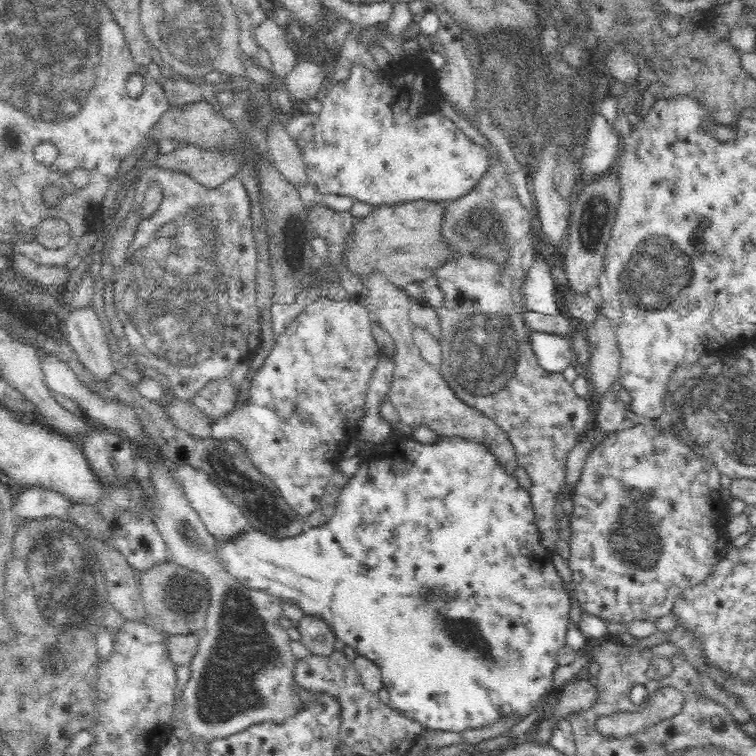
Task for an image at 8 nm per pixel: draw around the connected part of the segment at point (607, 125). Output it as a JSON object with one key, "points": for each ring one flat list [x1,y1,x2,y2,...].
{"points":[[600,113,593,115,592,126,584,145,582,158,582,179,578,185,587,181,590,176,609,171,617,166,616,154,622,146,622,132]]}

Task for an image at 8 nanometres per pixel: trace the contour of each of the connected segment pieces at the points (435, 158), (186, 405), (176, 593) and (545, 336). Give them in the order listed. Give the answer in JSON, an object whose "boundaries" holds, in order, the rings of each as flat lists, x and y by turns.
{"boundaries":[[[419,50,417,55,404,53,403,55,400,55,397,59,393,58,393,62,388,69,381,68,380,66,378,66,376,61,368,65,368,63,366,63,364,59,362,59,361,61,360,59,354,59,352,61,352,66,350,66,350,75,348,76,348,78,345,81,340,82,339,84,336,84,331,87,327,87,327,89,323,91,323,93,320,95,320,101,321,101,320,114,315,118,314,122,312,122,313,131,314,131,313,140,307,144,302,145,302,153,303,153,302,158,304,162,304,171,307,174,307,181,310,184,312,184,313,187,320,189,320,192,324,194,330,193,330,194,339,194,342,196,350,196,350,198,352,198,352,200,354,200,355,202,367,203,372,207,378,206,379,204,382,204,382,203,394,204,394,203,401,203,406,201,426,200,426,199,428,199,429,201,435,201,436,203,445,203,447,201,451,201,452,199,458,198,463,194,466,194,471,188,474,188,474,185,478,182,478,179,482,176,482,173,486,171,486,168,488,166,487,148,480,144,476,144,476,142,474,142,474,140,472,140,472,138,470,138,470,136,468,136,468,134,466,134,464,130,461,130,460,128,458,128,458,124,456,124,456,122,454,122,454,120,452,120,450,116,446,116,446,112,442,112,442,106,440,106,440,104,442,104,444,100,443,100,442,93,440,93,440,83,438,83,438,80,440,80,440,77,438,77,439,70,434,69,431,65,427,64,427,62,420,55,420,51,421,50]],[[177,399,170,406,166,407,174,427,185,431,193,437,213,436,215,419,208,416,205,410,198,407,194,401]],[[171,561,154,566,140,578,142,602,151,622,164,628,168,635,195,635,205,627,206,609,209,603,207,584,199,574,194,574]],[[535,331,532,334,533,350,541,366,549,372,562,373,572,364,573,350,571,337,556,333]]]}

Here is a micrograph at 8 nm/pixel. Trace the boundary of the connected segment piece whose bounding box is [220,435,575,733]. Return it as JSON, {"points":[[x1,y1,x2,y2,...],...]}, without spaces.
{"points":[[394,435,383,443,373,445,362,454,359,469,343,487,338,494,332,518,326,524,284,540,276,540,266,533,251,529,246,536,242,536,240,542,226,546,220,544,222,561,248,585,262,587,283,600,294,599,304,607,306,614,322,616,335,636,377,664,383,687,390,696,390,705,419,722,424,729,430,727,462,733,512,713,520,713,525,718,544,696,548,697,546,708,549,711,555,699,552,682,554,669,559,666,557,654,567,643,570,614,575,601,564,577,556,570,555,552,542,541,530,489,520,486,520,482,500,462,496,453,480,439,440,435,428,444,422,444,412,436]]}

